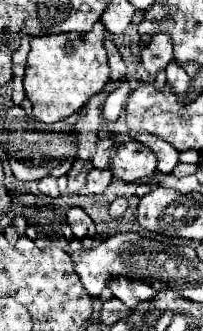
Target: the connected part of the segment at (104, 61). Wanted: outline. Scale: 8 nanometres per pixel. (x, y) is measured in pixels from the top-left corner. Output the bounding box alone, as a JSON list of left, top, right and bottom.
[24,22,110,124]

